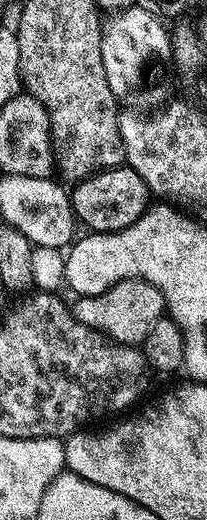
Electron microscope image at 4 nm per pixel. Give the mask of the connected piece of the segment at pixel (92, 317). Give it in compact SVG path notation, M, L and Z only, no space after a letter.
M129 278L118 282L99 294L84 294L73 299L72 309L80 324L100 332L104 337L120 343L122 346L141 347L144 336L156 320L164 316L166 301L164 296L152 284L139 278Z

